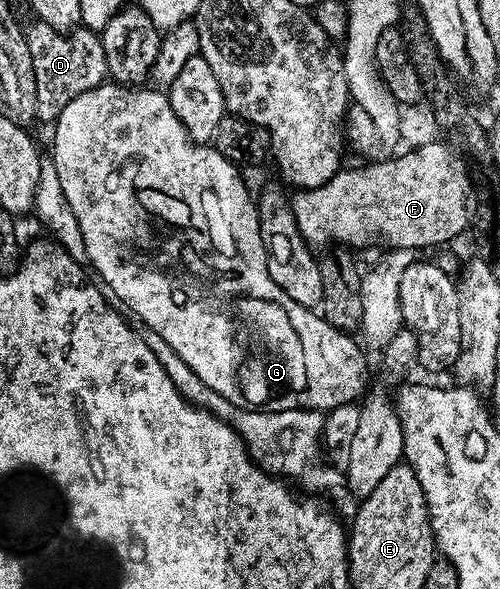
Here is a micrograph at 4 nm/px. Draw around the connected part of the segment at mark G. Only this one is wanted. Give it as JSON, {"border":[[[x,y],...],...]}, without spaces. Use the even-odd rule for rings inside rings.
{"border":[[[105,81],[100,87],[73,97],[73,101],[61,109],[53,124],[55,136],[51,139],[49,159],[56,165],[65,198],[81,227],[86,262],[95,266],[96,273],[107,282],[106,290],[111,290],[144,323],[142,326],[146,330],[160,335],[169,349],[173,349],[173,353],[181,357],[181,361],[185,361],[193,373],[197,373],[206,387],[225,397],[225,401],[235,407],[249,411],[284,411],[308,407],[326,413],[343,403],[355,403],[365,391],[363,382],[367,379],[367,359],[359,352],[358,345],[351,340],[352,336],[348,332],[329,325],[323,320],[322,314],[312,308],[297,305],[297,301],[293,301],[293,297],[289,297],[289,293],[285,293],[285,289],[281,289],[281,285],[269,277],[265,245],[259,228],[259,209],[239,176],[240,168],[217,153],[214,146],[196,143],[191,139],[162,90],[139,90],[143,89],[128,89],[114,81]]]}

